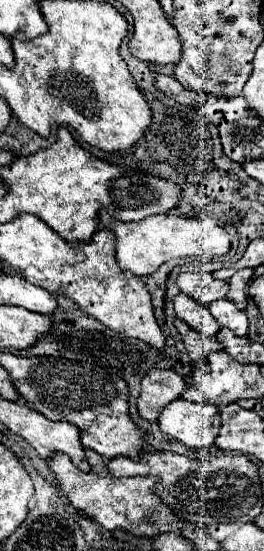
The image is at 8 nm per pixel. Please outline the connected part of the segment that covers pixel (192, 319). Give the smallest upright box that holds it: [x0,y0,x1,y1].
[173,293,219,337]

